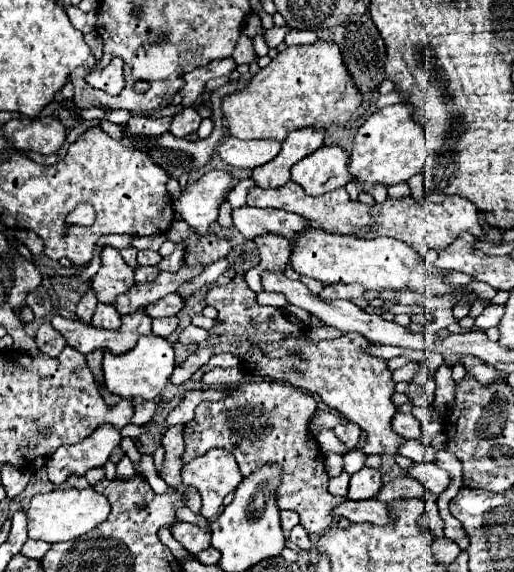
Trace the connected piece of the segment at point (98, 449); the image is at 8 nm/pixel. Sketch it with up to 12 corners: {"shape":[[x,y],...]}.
{"shape":[[101,425],[47,459],[53,485],[103,467],[121,429]]}

